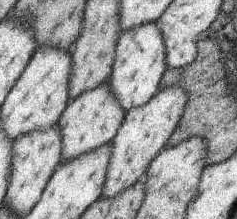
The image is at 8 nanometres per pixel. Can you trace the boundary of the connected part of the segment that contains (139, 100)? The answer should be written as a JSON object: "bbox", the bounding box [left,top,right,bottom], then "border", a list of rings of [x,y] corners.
{"bbox":[107,21,169,112],"border":[[[153,21],[153,23],[141,25],[137,29],[129,29],[120,37],[116,64],[113,66],[112,76],[107,82],[113,85],[113,93],[117,93],[126,112],[151,101],[152,97],[158,93],[161,78],[169,69],[165,37],[157,22]]]}

